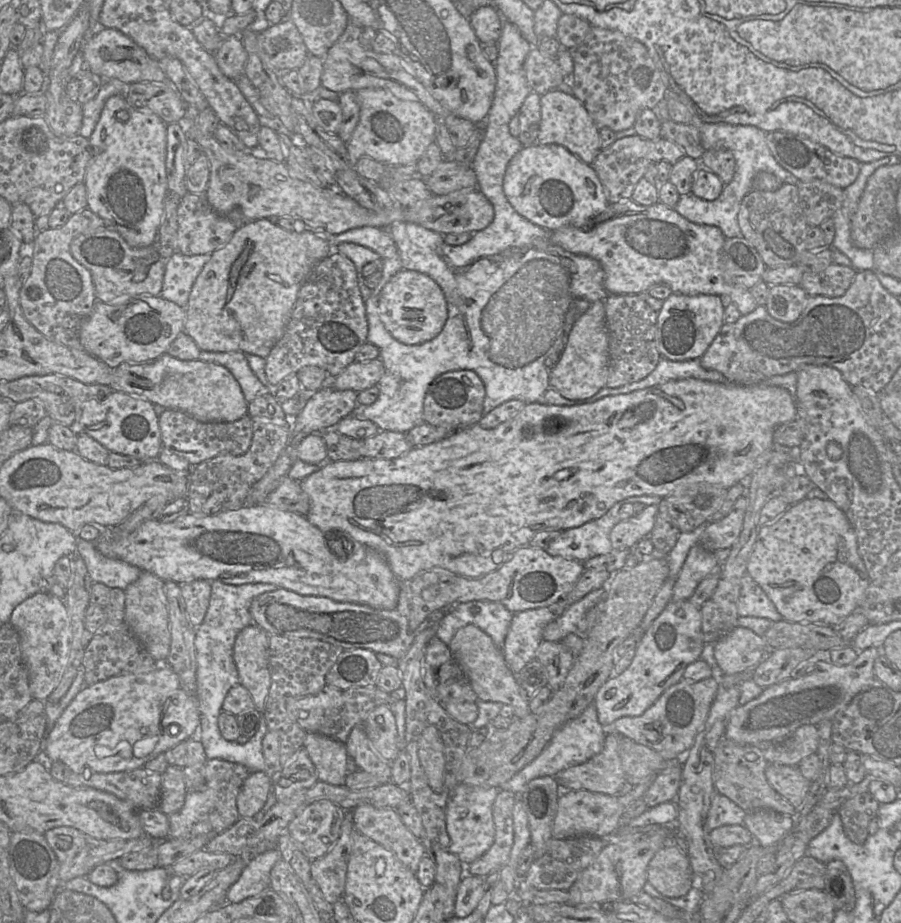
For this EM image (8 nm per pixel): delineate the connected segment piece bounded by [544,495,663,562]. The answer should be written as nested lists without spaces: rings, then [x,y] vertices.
[[[641,495],[617,502],[600,518],[579,527],[563,530],[560,536],[544,550],[553,556],[561,556],[568,560],[581,562],[595,556],[609,554],[613,550],[610,532],[621,521],[619,510],[622,505],[641,502],[646,506],[658,506],[662,499],[656,495]]]

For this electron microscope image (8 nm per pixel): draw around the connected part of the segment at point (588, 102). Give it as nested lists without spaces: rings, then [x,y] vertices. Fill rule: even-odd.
[[[591,26],[584,41],[572,51],[573,95],[582,102],[598,129],[620,132],[634,126],[637,115],[668,98],[666,73],[656,65],[647,47],[618,30]]]

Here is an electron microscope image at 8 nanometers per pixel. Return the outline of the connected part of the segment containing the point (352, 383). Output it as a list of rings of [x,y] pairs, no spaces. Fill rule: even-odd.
[[[379,358],[366,362],[354,361],[327,384],[336,390],[352,390],[359,393],[378,385],[383,373],[384,365]]]

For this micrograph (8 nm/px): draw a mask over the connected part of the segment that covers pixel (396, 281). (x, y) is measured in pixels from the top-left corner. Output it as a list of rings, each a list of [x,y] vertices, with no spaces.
[[[402,269],[393,275],[382,289],[378,314],[386,330],[399,342],[417,345],[435,338],[447,318],[447,301],[441,287],[428,275]]]

